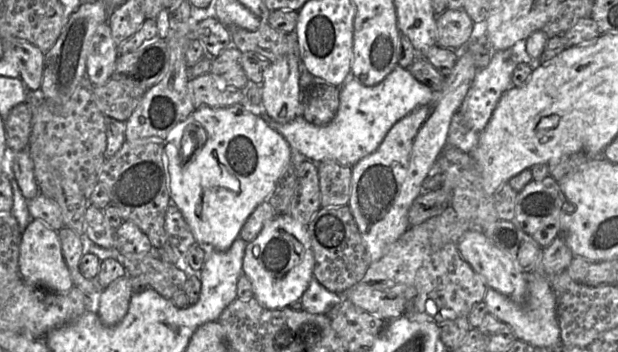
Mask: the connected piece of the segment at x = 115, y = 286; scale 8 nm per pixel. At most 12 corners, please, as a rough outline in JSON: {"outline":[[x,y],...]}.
{"outline":[[125,275],[100,290],[97,314],[113,327],[133,296]]}

